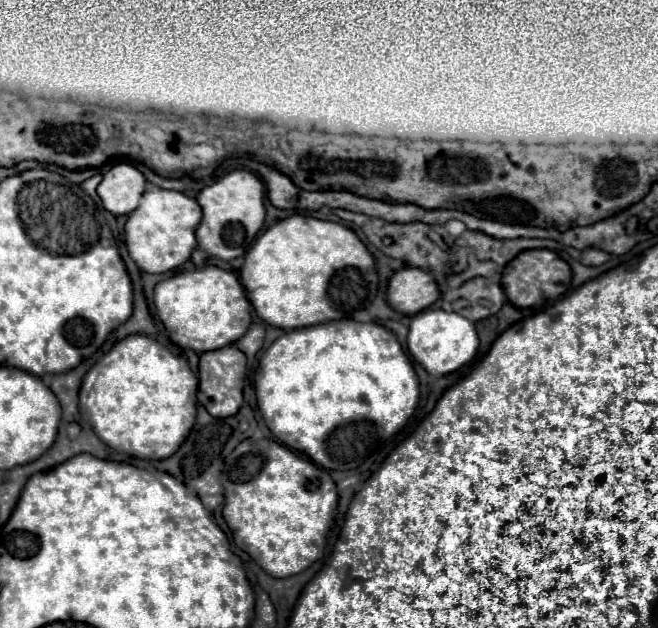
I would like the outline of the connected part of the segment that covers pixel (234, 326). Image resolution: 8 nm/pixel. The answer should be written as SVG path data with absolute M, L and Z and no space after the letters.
M218 266L176 272L168 280L158 282L154 288L154 304L170 340L180 348L190 348L198 354L234 344L244 336L252 322L250 302L238 276Z

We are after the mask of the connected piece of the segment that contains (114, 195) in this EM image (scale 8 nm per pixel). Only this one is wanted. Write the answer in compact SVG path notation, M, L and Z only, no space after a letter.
M126 162L112 166L98 184L98 196L104 208L114 216L130 214L140 204L144 190L146 180L142 172Z

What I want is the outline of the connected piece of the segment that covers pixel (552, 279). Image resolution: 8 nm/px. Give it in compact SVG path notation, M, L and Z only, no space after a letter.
M526 250L520 252L502 274L502 288L508 296L508 300L516 308L528 308L528 306L542 306L544 302L554 302L562 294L568 292L572 280L570 266L558 258L552 250Z

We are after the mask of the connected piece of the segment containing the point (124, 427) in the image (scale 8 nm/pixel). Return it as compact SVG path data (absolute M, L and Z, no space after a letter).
M132 334L120 340L102 357L102 362L93 366L83 379L79 392L79 412L91 424L98 438L134 458L162 460L170 458L186 440L196 420L198 378L190 370L184 358L176 358L154 338L144 334Z

